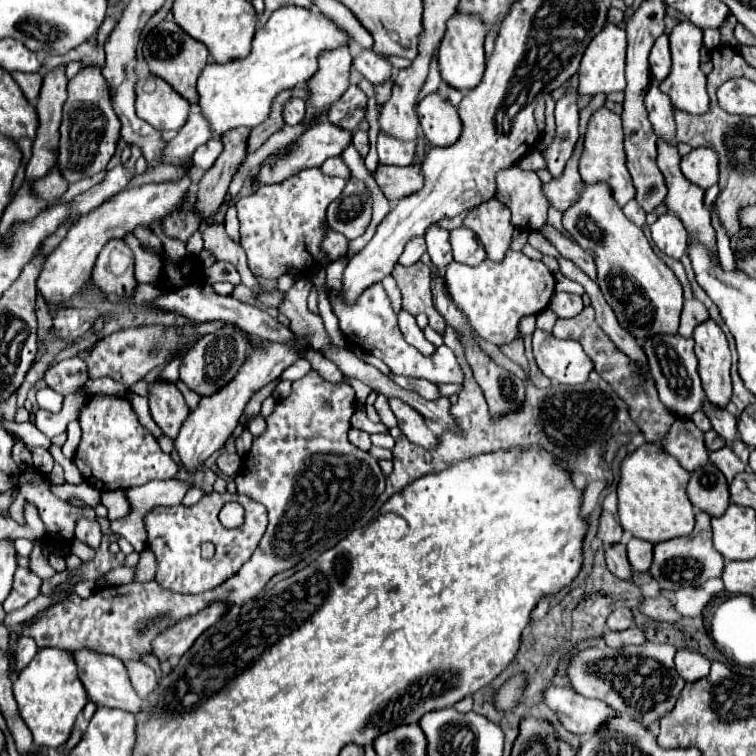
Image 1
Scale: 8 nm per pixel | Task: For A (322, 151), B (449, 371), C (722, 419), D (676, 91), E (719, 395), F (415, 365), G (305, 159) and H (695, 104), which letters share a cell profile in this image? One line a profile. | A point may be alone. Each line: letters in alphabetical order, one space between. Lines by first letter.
A G
B F
C
D H
E

